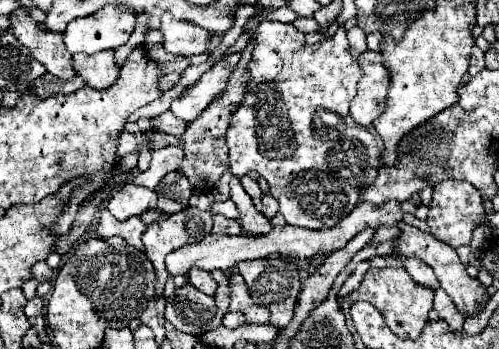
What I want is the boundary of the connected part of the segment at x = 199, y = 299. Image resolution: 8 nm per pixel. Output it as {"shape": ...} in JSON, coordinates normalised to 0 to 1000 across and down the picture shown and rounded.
{"shape":[[[381,811],[353,822],[349,845],[333,857],[333,920],[369,954],[417,954],[445,931],[445,908],[449,897],[437,891],[429,857]]]}

